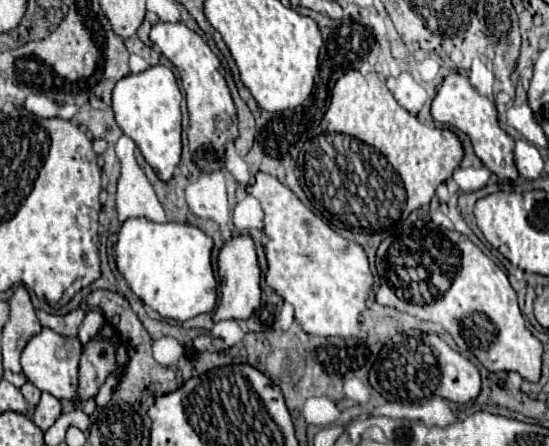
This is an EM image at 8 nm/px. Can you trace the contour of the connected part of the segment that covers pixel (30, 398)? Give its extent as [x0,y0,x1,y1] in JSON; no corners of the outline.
[20,382,40,406]

